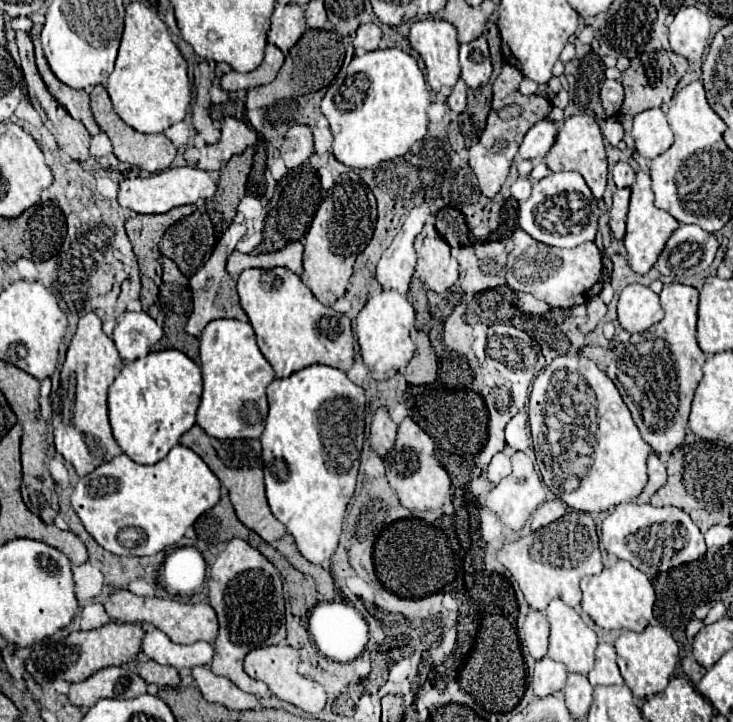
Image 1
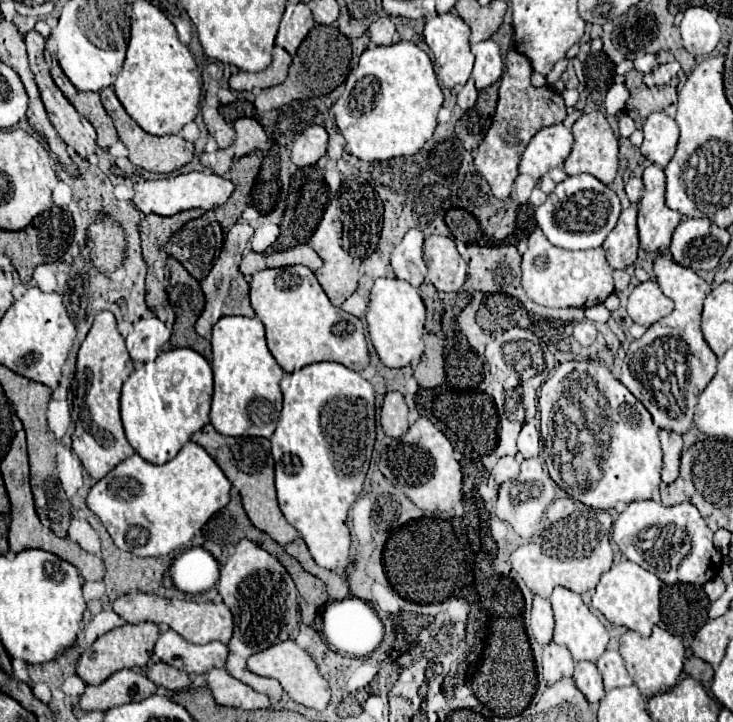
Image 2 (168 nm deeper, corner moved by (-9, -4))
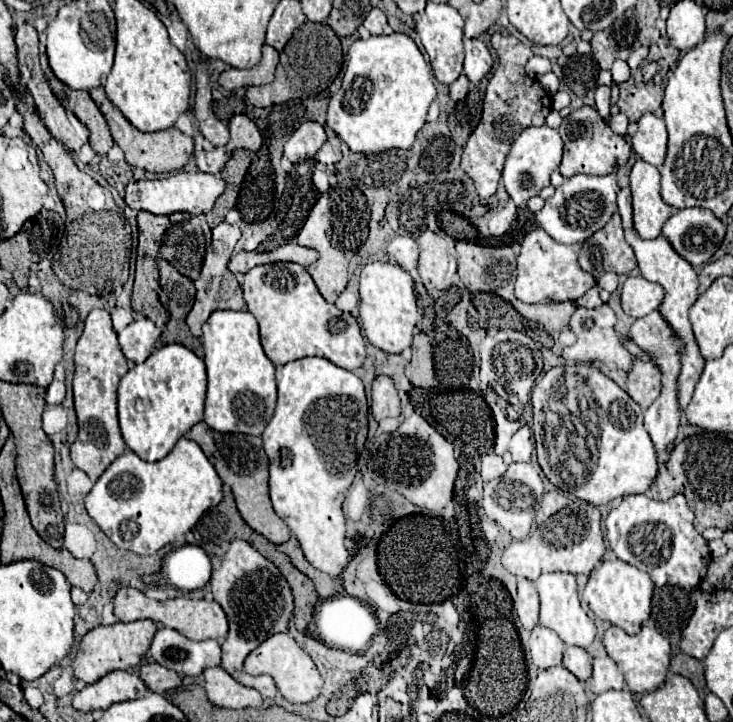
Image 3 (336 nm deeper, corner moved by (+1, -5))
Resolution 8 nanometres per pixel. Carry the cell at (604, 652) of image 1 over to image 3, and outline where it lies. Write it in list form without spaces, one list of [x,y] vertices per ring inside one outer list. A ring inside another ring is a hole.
[[[596,657],[592,661],[592,665],[594,665],[594,675],[590,681],[592,693],[598,695],[598,693],[604,693],[610,689],[624,689],[626,687],[622,671],[618,669],[618,665],[610,657]]]

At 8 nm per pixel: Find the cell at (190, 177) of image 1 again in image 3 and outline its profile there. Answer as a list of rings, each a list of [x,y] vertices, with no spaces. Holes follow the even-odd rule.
[[[176,173],[160,179],[142,179],[142,181],[130,181],[126,185],[126,205],[136,211],[148,211],[154,215],[170,215],[176,211],[188,211],[190,215],[208,213],[214,205],[214,201],[222,195],[226,183],[220,175],[210,173]]]

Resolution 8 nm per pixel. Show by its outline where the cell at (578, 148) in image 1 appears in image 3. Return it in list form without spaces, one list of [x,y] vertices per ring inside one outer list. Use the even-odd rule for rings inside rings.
[[[580,107],[562,119],[558,133],[564,141],[564,159],[560,163],[560,173],[564,177],[572,177],[578,173],[584,175],[610,175],[616,163],[626,163],[632,155],[632,147],[624,141],[624,137],[616,135],[604,119],[596,113],[594,107]]]

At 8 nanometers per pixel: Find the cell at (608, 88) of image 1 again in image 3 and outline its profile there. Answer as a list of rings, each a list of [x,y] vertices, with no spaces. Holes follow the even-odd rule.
[[[598,87],[596,89],[596,111],[602,119],[610,115],[610,87]]]

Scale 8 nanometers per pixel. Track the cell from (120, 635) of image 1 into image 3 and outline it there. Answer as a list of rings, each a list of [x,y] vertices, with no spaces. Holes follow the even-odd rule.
[[[148,619],[144,621],[134,621],[134,623],[114,623],[114,625],[100,625],[92,631],[88,631],[80,643],[80,649],[74,657],[72,669],[74,675],[84,681],[84,683],[96,683],[96,679],[102,679],[106,673],[116,671],[116,669],[130,669],[142,663],[142,657],[146,655],[152,637],[156,633],[156,625]]]

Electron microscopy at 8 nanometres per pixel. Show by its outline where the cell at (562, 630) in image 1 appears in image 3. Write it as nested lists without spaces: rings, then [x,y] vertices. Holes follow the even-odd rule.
[[[544,573],[540,579],[536,579],[536,589],[540,595],[540,625],[556,631],[566,645],[588,649],[596,637],[596,625],[580,605],[576,593],[576,577],[564,573]]]

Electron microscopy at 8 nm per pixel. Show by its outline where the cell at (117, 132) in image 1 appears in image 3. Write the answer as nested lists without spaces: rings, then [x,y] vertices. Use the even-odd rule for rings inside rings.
[[[104,87],[92,89],[90,97],[98,105],[98,109],[102,111],[102,115],[104,115],[108,127],[110,127],[110,133],[114,137],[114,143],[126,153],[126,163],[128,165],[146,169],[150,173],[170,173],[170,171],[182,169],[188,163],[188,159],[192,155],[192,147],[194,147],[192,137],[180,133],[176,127],[170,127],[170,129],[164,129],[164,131],[156,131],[156,133],[142,133],[134,125],[130,125],[130,121],[120,113],[118,107],[114,107],[110,103],[110,99],[104,93]]]

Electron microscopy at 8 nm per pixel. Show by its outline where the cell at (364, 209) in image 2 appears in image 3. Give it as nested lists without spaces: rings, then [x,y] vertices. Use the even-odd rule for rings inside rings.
[[[340,181],[336,187],[330,187],[318,203],[312,207],[302,231],[296,235],[296,243],[316,249],[320,253],[318,261],[308,267],[310,277],[314,279],[320,295],[334,303],[336,297],[346,289],[348,283],[348,261],[362,247],[368,235],[370,207],[364,199],[364,193],[352,181]]]

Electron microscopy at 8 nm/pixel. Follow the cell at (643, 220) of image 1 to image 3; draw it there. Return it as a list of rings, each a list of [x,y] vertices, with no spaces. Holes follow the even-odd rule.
[[[638,159],[630,171],[634,199],[634,229],[642,239],[656,239],[674,209],[660,197],[660,173],[654,165]]]

